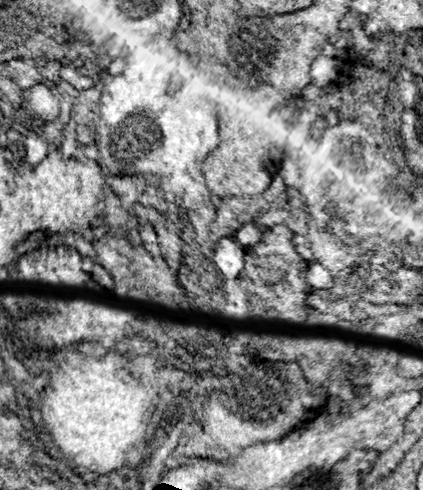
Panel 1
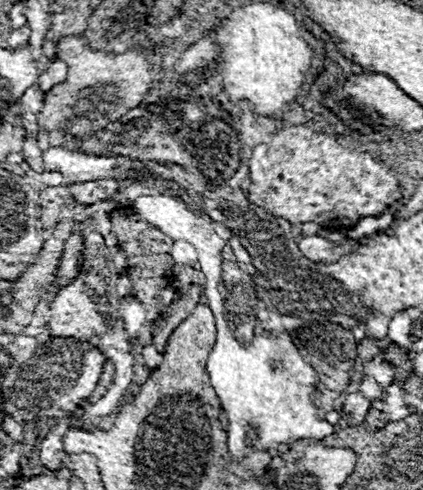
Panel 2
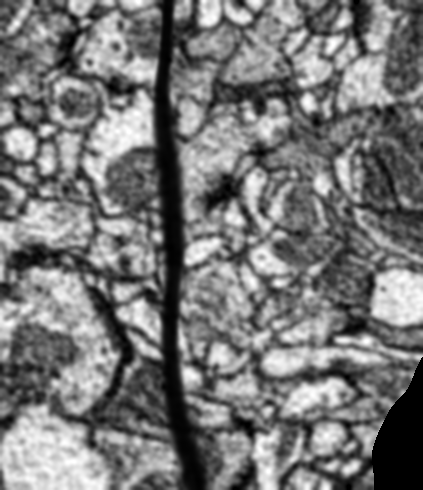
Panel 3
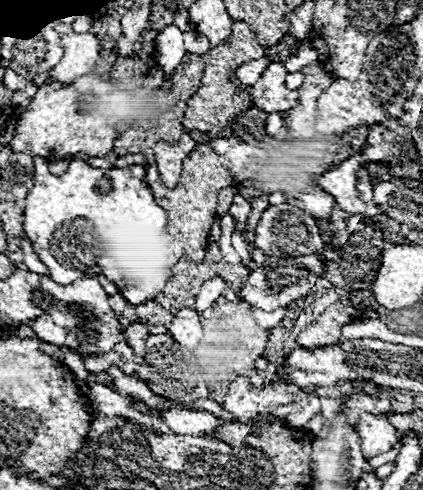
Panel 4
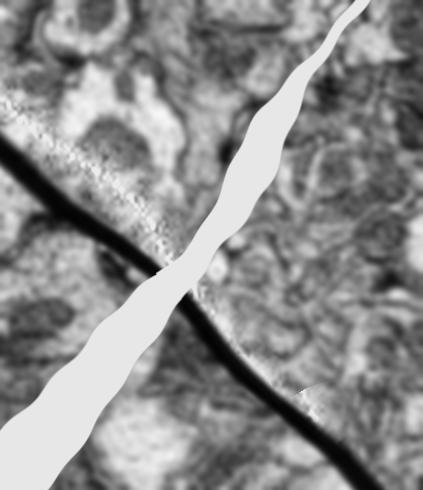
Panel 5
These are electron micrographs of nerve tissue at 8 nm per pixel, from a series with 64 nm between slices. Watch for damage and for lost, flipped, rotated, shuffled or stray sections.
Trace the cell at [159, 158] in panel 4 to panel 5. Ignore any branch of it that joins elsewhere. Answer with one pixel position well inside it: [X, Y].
[176, 67]

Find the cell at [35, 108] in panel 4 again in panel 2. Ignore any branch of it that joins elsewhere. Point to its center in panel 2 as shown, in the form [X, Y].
[305, 488]

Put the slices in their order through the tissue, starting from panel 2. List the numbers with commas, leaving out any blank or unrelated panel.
2, 1, 5, 3, 4

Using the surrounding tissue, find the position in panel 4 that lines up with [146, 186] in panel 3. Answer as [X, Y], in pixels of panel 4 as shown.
[88, 249]

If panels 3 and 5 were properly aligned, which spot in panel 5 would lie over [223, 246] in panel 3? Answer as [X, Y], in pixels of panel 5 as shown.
[263, 233]

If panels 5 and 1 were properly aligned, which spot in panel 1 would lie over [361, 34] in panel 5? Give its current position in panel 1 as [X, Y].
[386, 0]

